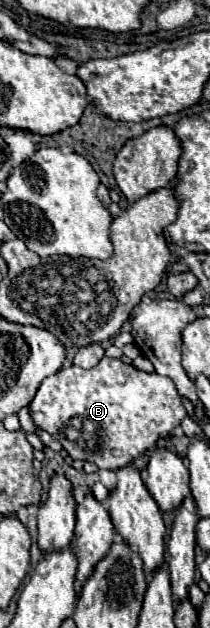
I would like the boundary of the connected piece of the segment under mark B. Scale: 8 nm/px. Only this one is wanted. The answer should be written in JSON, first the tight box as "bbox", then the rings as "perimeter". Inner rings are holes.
{"bbox":[28,356,188,470],"perimeter":[[[106,356],[100,360],[98,366],[90,370],[70,366],[44,378],[28,408],[36,426],[58,438],[58,442],[64,446],[64,450],[72,460],[92,462],[98,468],[106,470],[124,468],[132,460],[142,456],[146,450],[152,450],[158,444],[158,440],[168,440],[188,414],[182,404],[182,396],[178,394],[170,378],[160,376],[156,372],[152,374],[142,372],[132,364],[124,364],[118,358],[106,358]]]}

